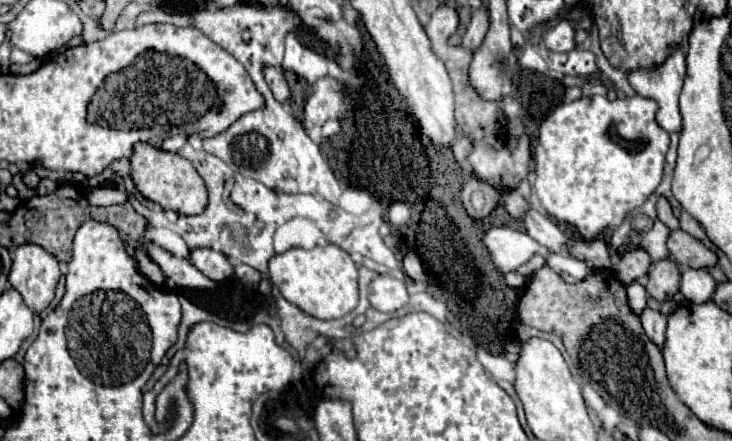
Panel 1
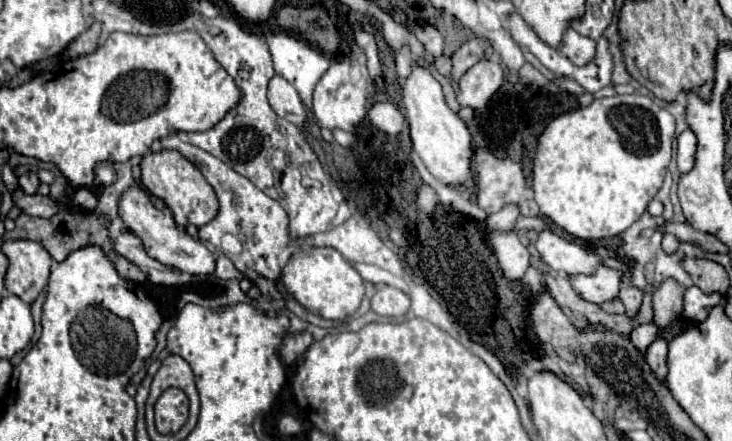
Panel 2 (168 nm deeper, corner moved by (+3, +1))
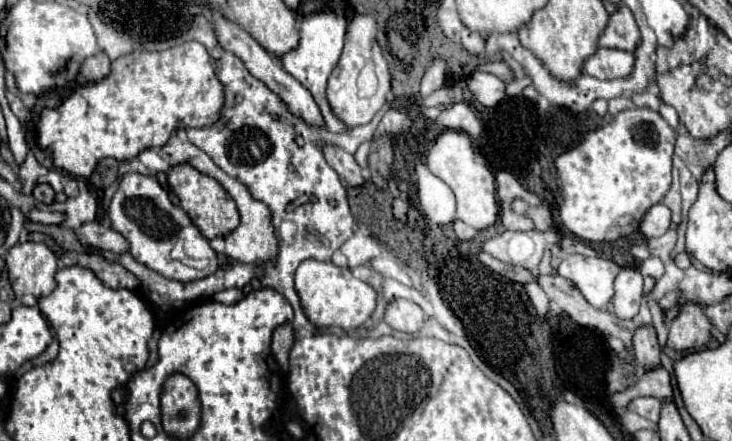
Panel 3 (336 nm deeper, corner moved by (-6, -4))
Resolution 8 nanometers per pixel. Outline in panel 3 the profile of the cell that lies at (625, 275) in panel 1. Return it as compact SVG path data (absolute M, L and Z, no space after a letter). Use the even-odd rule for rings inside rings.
M651 325L637 327L637 331L633 335L633 349L635 349L635 357L637 357L639 367L649 369L649 367L659 365L661 347L657 343L655 327L651 327Z

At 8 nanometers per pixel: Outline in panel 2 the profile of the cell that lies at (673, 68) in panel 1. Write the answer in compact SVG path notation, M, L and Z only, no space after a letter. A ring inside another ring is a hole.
M684 132L682 136L678 136L678 170L680 170L680 174L692 170L694 152L696 152L696 134Z

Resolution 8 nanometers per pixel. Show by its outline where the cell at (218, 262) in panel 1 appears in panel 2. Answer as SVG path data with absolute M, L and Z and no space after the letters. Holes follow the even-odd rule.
M136 184L136 186L132 186L120 194L118 216L124 220L124 226L142 240L148 256L158 260L160 264L176 268L178 272L192 274L192 276L208 276L214 272L214 266L216 266L214 252L208 246L194 240L192 236L188 236L186 230L174 222L170 210L154 208L148 192L142 186Z

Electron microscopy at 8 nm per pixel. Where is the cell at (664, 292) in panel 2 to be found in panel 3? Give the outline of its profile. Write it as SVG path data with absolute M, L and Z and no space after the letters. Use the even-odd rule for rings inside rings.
M687 301L669 325L667 347L677 351L701 349L711 339L711 323L697 303Z

